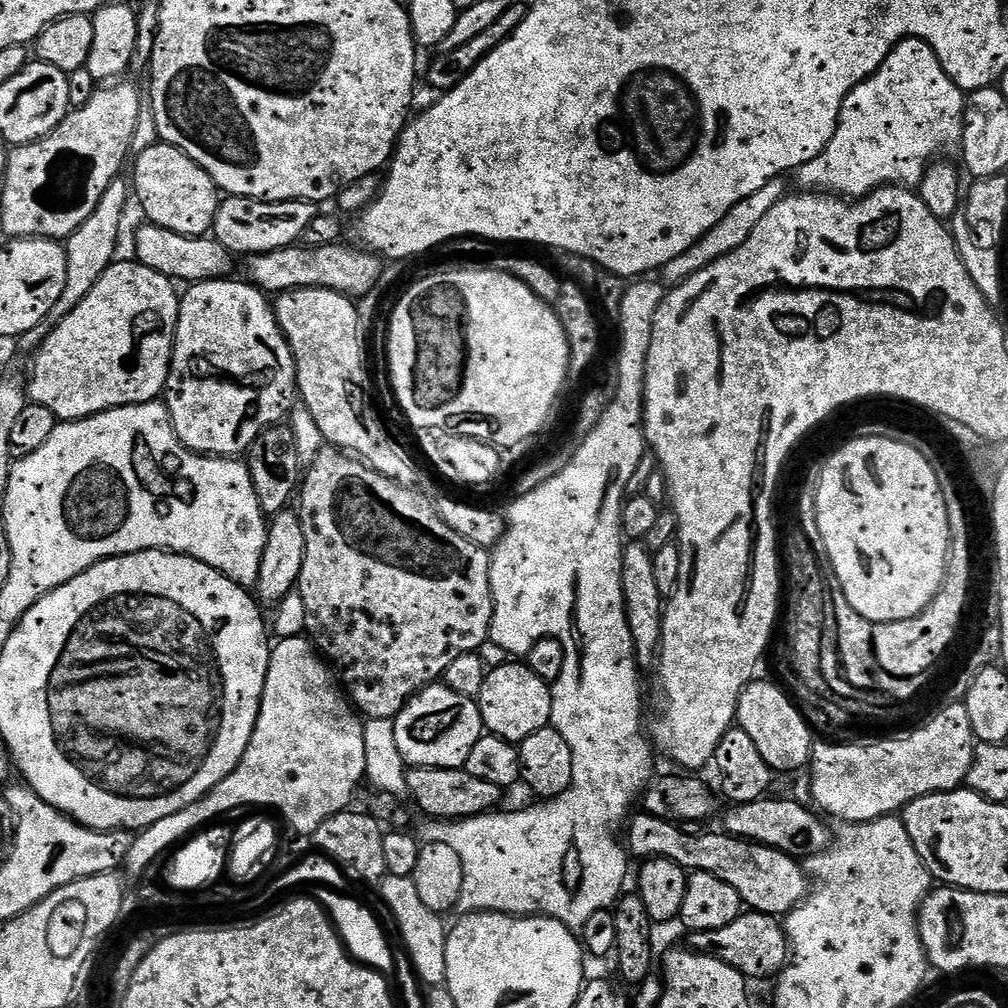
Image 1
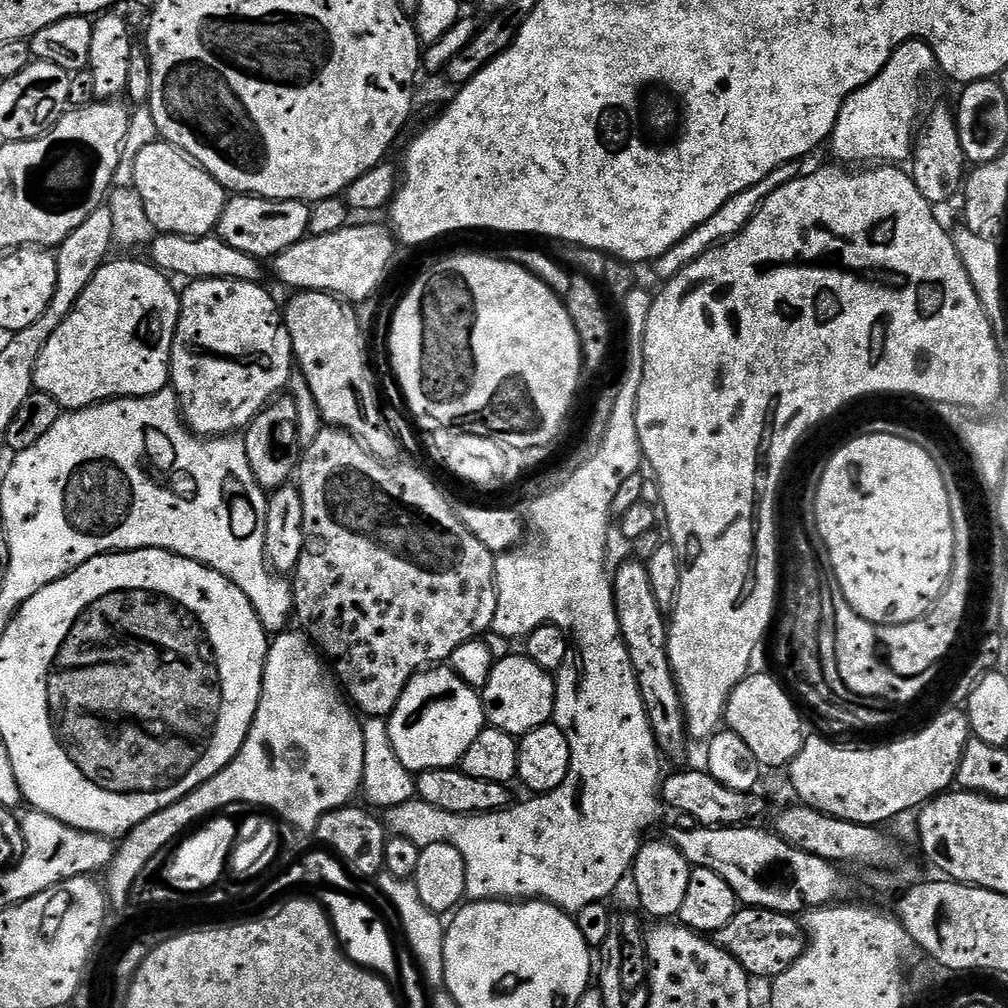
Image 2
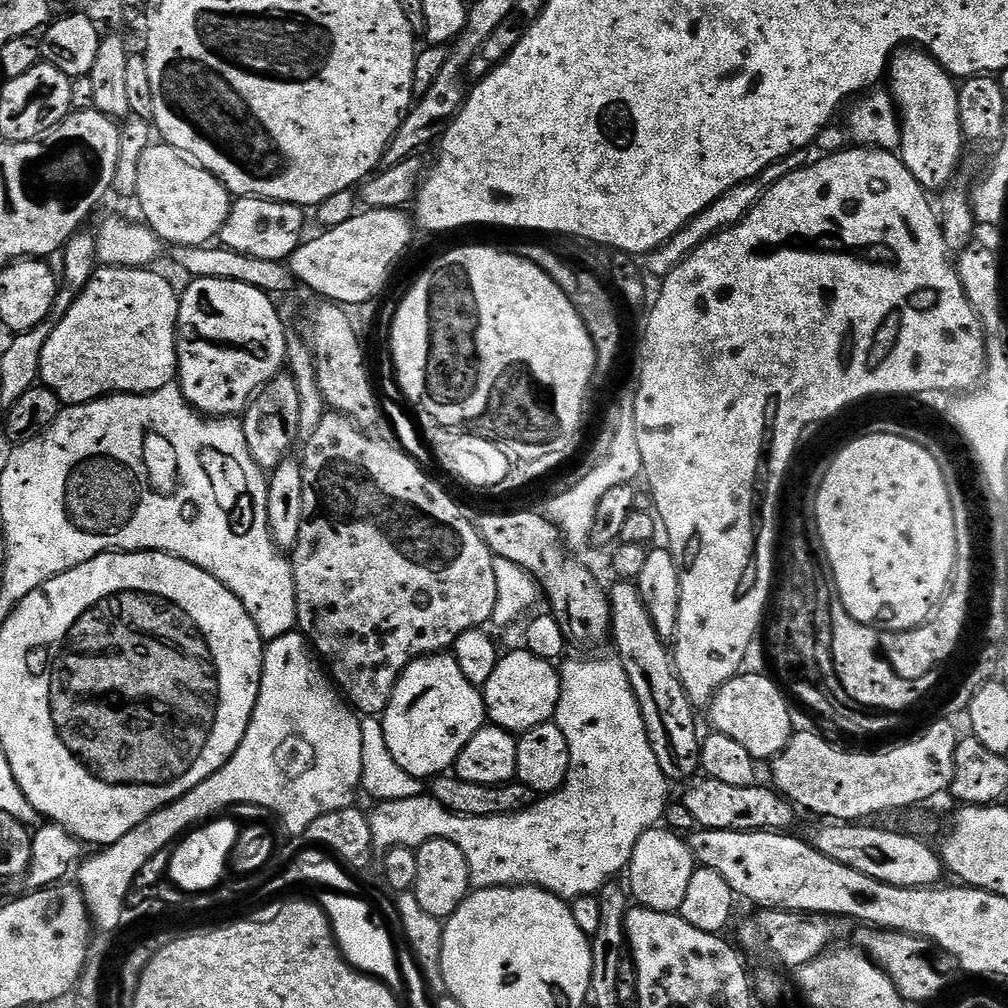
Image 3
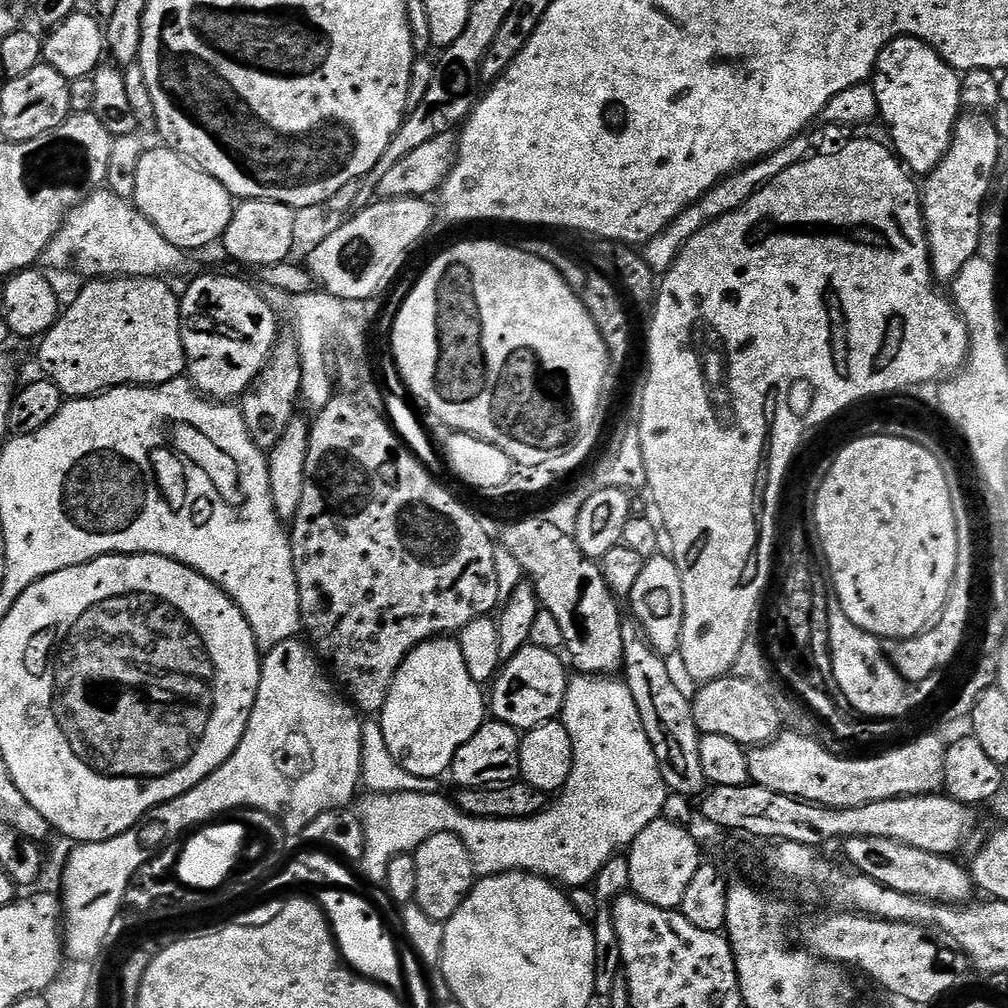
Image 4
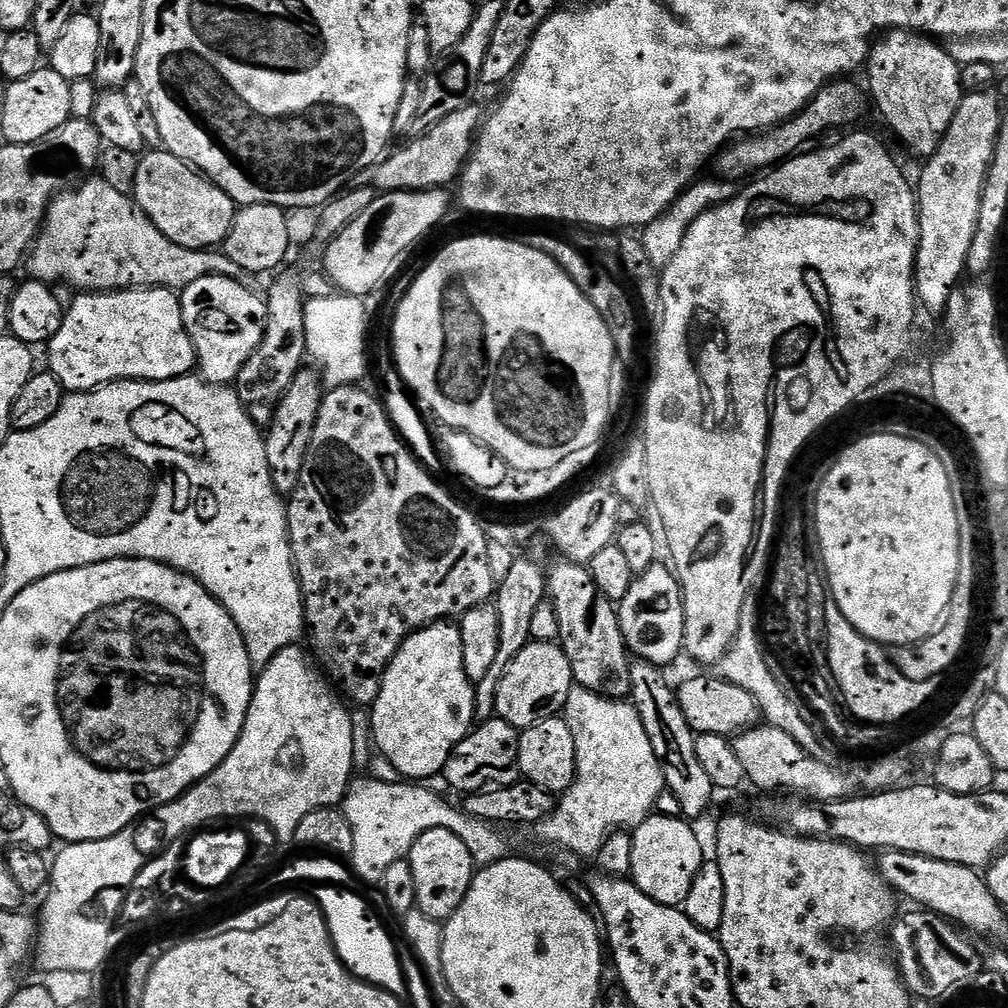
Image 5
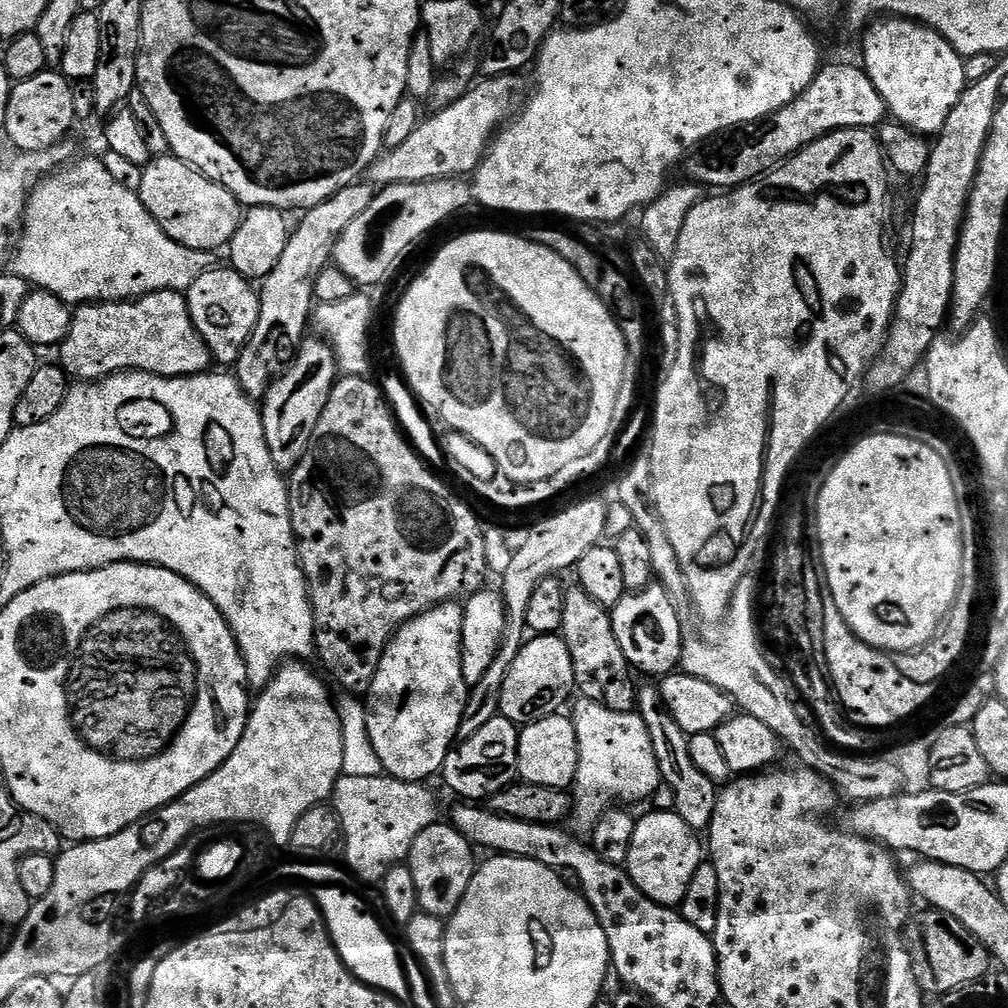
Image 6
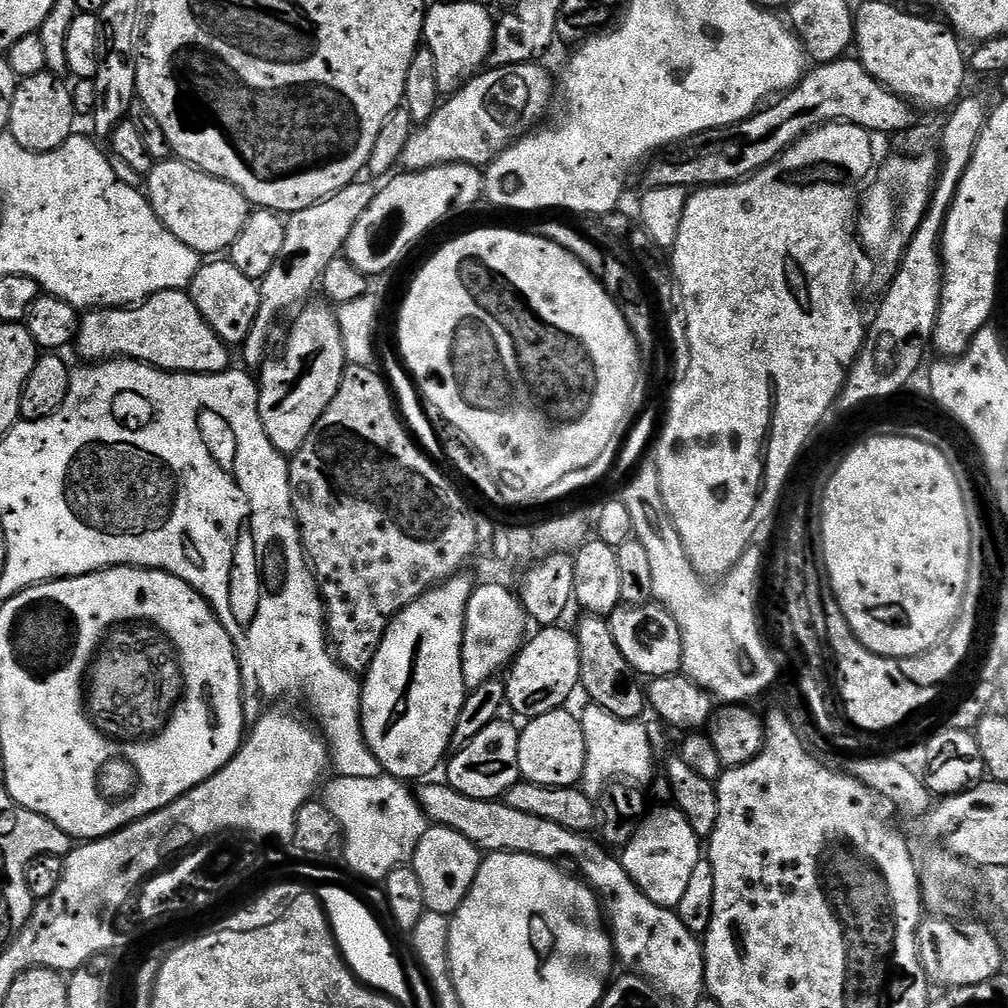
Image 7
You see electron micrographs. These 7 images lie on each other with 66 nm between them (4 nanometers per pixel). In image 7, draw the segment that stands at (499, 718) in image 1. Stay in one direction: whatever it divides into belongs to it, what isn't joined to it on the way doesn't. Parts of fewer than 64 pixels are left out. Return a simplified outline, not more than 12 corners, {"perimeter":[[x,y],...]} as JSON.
{"perimeter":[[544,626],[512,661],[507,707],[564,708],[580,683],[575,635]]}

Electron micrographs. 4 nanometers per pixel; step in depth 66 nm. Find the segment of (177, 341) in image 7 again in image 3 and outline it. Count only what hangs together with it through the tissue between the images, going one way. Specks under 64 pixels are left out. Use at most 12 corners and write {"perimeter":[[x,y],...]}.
{"perimeter":[[97,267],[42,349],[61,405],[177,379],[178,288]]}

